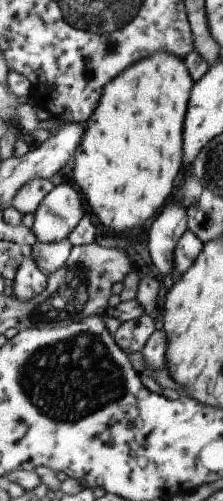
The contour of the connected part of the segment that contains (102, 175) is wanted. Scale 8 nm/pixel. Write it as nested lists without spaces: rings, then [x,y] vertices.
[[[162,51],[153,54],[152,56],[134,64],[126,74],[122,74],[120,78],[116,78],[114,82],[109,82],[105,87],[104,98],[101,98],[102,104],[93,114],[93,118],[86,123],[86,135],[82,142],[81,148],[78,150],[75,157],[75,165],[73,166],[73,180],[72,183],[78,185],[85,194],[87,203],[91,208],[91,213],[96,217],[99,225],[113,229],[112,235],[119,235],[123,230],[134,228],[134,226],[142,226],[146,220],[154,219],[165,206],[174,199],[174,186],[176,186],[176,178],[182,170],[182,164],[185,164],[184,156],[184,120],[186,120],[187,113],[189,112],[189,102],[192,97],[194,85],[197,82],[194,80],[193,75],[190,74],[189,67],[186,66],[184,58],[178,58],[178,54],[170,54],[170,52]]]

